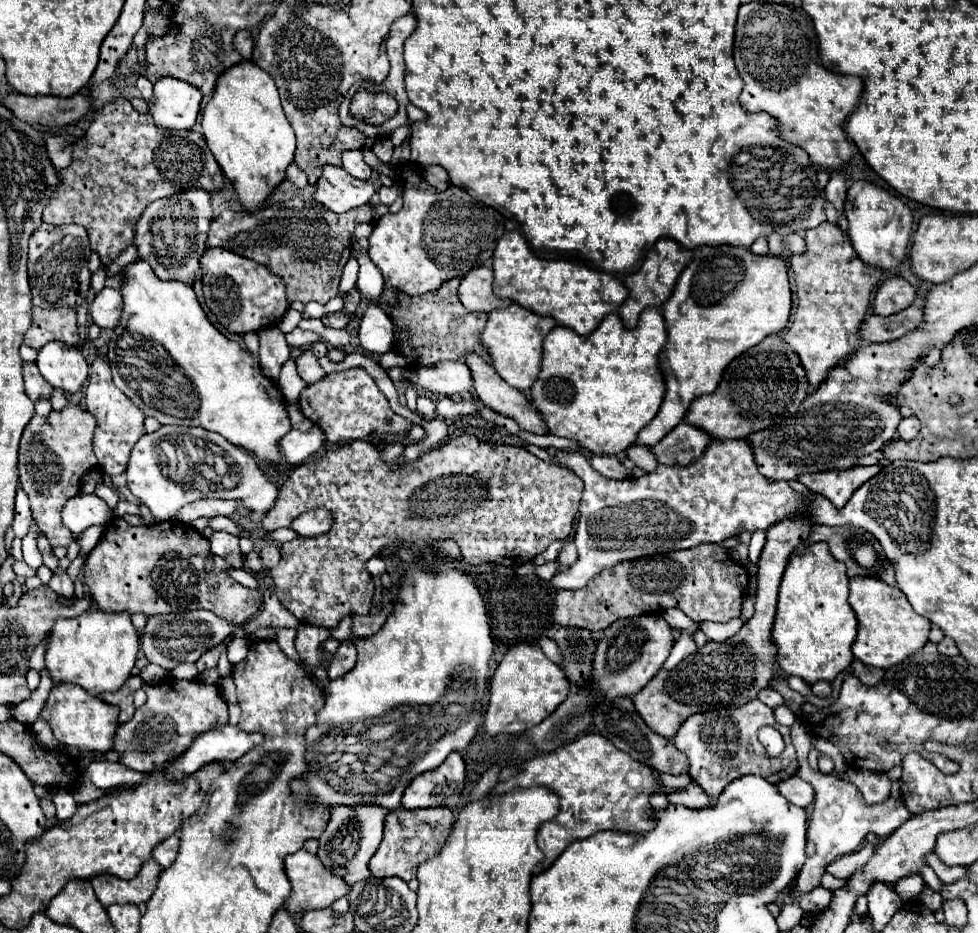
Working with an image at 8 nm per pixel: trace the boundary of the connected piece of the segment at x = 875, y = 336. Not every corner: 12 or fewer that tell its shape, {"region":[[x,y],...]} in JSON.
{"region":[[924,300],[892,316],[868,312],[860,336],[890,342],[922,322]]}

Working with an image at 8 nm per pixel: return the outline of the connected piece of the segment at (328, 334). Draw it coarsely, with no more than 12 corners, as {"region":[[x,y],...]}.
{"region":[[322,328],[322,340],[334,348],[344,348],[352,340],[346,329]]}

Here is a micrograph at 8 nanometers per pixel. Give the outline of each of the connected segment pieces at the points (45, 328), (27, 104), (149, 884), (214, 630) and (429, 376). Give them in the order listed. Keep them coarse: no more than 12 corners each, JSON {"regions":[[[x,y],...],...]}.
{"regions":[[[34,306],[24,342],[40,350],[60,340],[76,346],[72,308]],[[6,94],[26,124],[66,126],[90,114],[90,96]],[[156,860],[132,880],[104,874],[92,880],[98,900],[112,904],[148,902],[156,890]],[[208,610],[150,616],[148,662],[172,670],[222,644],[234,624]],[[464,362],[410,366],[404,378],[432,394],[472,392]]]}

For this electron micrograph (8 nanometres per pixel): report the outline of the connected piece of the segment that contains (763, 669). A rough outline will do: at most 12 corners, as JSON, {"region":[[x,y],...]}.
{"region":[[810,520],[768,530],[756,612],[632,696],[666,738],[688,716],[768,688],[770,632],[790,554]]}

